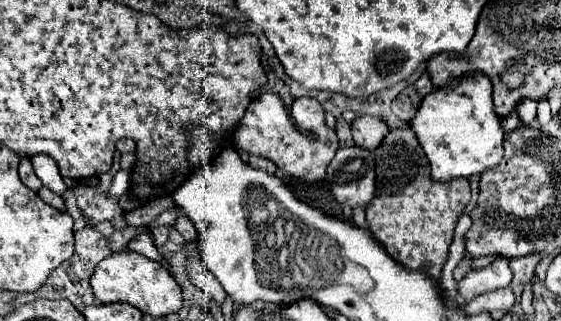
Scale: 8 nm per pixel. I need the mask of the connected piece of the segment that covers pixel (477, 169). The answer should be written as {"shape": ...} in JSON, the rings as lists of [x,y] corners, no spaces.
{"shape":[[[477,71],[465,75],[457,85],[431,91],[419,105],[411,127],[431,163],[431,175],[435,181],[471,177],[499,165],[505,133],[501,129],[501,119],[495,115],[491,93],[491,81]]]}

